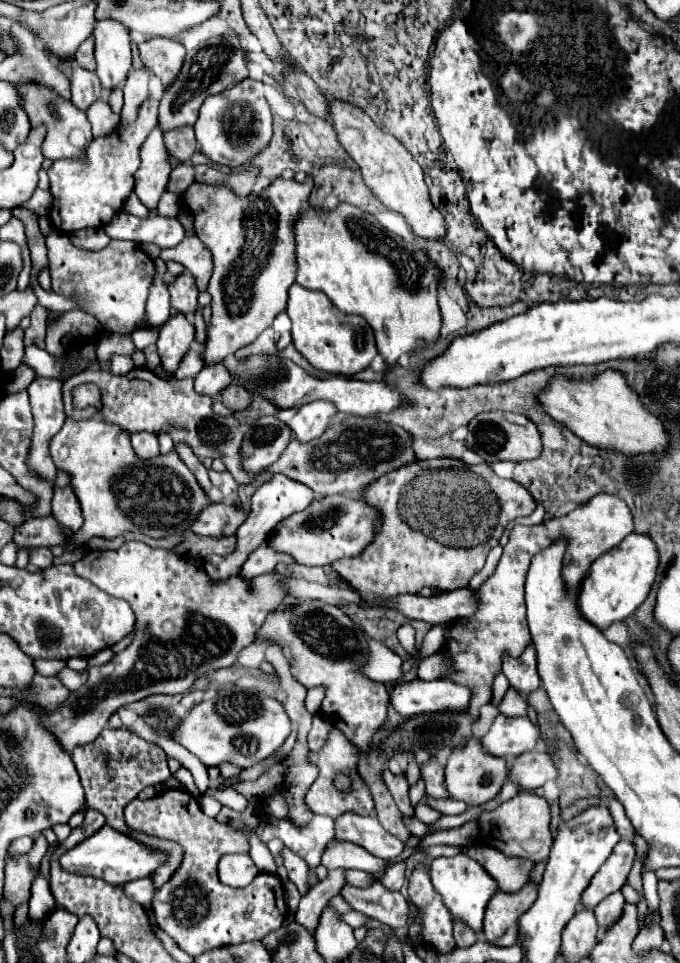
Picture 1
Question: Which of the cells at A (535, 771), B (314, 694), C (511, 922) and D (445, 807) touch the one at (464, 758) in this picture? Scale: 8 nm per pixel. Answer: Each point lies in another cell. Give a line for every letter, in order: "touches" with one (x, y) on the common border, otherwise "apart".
A: touches (507, 771)
B: apart
C: apart
D: touches (458, 800)

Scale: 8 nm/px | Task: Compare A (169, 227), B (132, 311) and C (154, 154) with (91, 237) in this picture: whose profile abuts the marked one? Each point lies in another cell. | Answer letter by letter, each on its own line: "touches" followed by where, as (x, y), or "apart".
A: touches (107, 233)
B: touches (86, 248)
C: apart

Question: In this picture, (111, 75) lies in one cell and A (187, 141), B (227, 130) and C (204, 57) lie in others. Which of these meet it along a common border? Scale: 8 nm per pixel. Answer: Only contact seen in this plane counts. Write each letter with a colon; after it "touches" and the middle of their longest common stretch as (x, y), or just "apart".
A: apart
B: apart
C: apart

